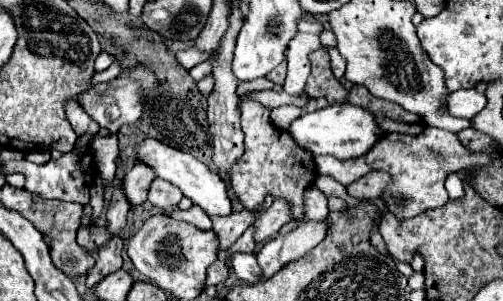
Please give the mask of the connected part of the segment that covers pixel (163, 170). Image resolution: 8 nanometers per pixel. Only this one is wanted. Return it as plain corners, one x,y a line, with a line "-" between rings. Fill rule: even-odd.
151,138
143,140
137,146
137,154
139,154
139,160
145,162
145,164
149,164
159,178
175,184
183,192
183,196
187,196
189,200
193,200
193,204
199,206
199,208
203,208
209,216
229,216
233,212
231,198
227,194
227,186
221,180
221,176
215,170
207,168
197,158
193,158
191,154
185,154
181,150
175,150
175,148
167,146
167,144
163,144
159,140
151,140

